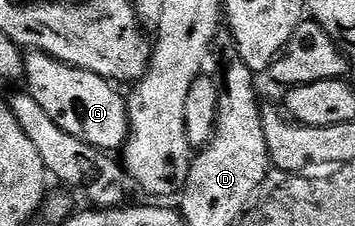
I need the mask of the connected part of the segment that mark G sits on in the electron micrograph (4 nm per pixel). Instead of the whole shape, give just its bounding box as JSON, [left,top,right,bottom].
[23,51,131,154]

